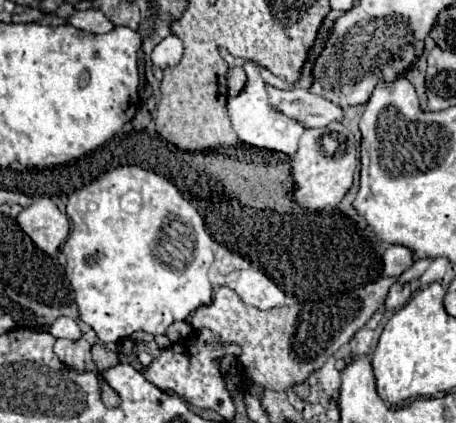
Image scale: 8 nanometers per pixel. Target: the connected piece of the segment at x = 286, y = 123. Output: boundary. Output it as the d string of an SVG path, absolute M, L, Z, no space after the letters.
M248 62L244 66L244 72L248 76L246 82L246 90L242 94L238 94L236 98L228 98L228 114L234 126L234 132L238 134L238 138L244 144L256 146L256 148L266 148L266 150L276 150L276 152L284 152L284 154L294 154L300 134L304 132L304 128L298 122L292 122L290 118L284 118L284 114L280 114L278 110L272 110L268 106L268 98L266 98L266 82L260 78L258 74L258 66L256 62Z

